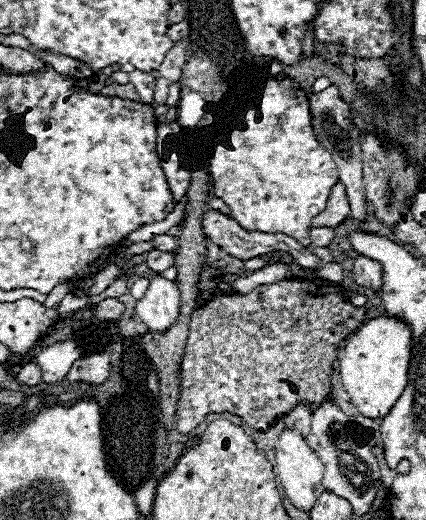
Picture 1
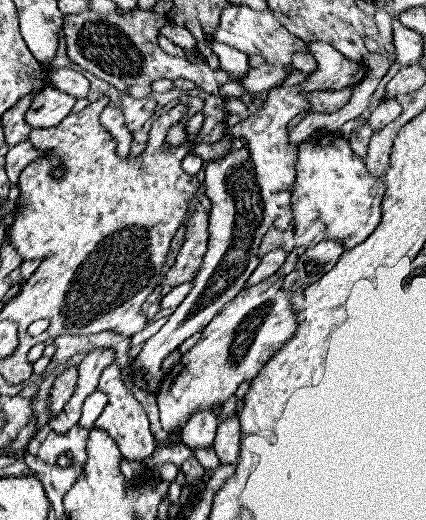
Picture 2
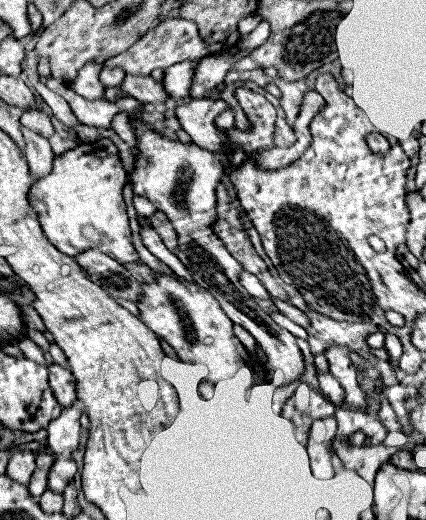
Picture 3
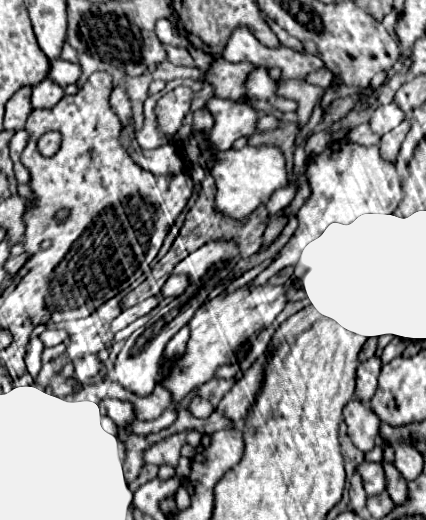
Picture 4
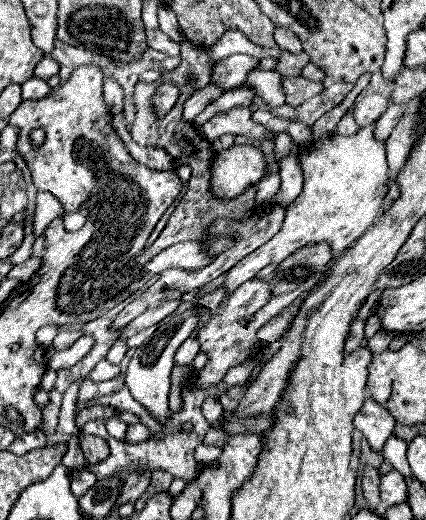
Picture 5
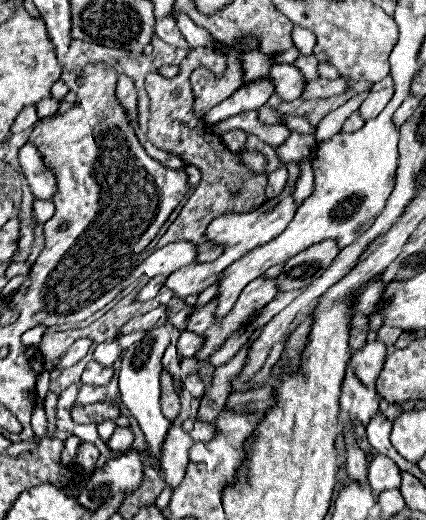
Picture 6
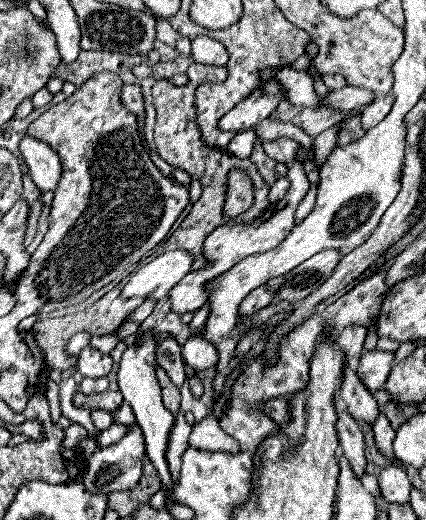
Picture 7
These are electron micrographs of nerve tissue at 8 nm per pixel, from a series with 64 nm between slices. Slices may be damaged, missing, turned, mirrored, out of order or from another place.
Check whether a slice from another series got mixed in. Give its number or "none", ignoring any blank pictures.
1

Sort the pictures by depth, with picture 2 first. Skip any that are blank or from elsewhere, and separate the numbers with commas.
2, 3, 4, 5, 6, 7

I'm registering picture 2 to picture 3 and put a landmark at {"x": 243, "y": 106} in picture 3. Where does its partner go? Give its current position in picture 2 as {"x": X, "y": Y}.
{"x": 185, "y": 118}

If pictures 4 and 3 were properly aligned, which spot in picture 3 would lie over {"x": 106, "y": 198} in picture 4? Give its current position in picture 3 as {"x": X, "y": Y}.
{"x": 319, "y": 198}

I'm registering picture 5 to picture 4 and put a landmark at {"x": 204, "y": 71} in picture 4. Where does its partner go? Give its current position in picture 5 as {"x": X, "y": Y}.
{"x": 191, "y": 64}

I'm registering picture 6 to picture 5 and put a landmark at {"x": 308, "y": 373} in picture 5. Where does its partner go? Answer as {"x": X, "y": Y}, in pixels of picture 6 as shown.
{"x": 292, "y": 356}

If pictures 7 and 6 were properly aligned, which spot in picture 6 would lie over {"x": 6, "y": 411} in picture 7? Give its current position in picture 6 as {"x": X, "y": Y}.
{"x": 9, "y": 421}

